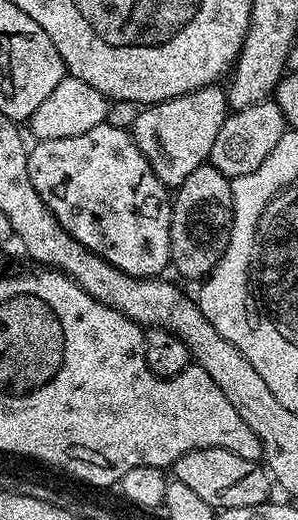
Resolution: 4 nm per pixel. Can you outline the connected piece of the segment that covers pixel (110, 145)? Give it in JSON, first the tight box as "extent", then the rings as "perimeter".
{"extent":[27,123,173,277],"perimeter":[[[104,123],[93,127],[93,131],[84,131],[81,135],[69,135],[69,139],[49,139],[48,141],[32,144],[27,154],[27,170],[37,195],[41,197],[49,212],[55,216],[59,226],[71,235],[77,243],[109,262],[114,269],[119,269],[130,277],[159,277],[162,274],[162,269],[171,265],[169,227],[171,226],[171,202],[173,197],[168,186],[163,185],[161,179],[157,179],[157,175],[149,167],[149,161],[145,159],[145,155],[141,155],[137,143],[128,130],[118,129]]]}

